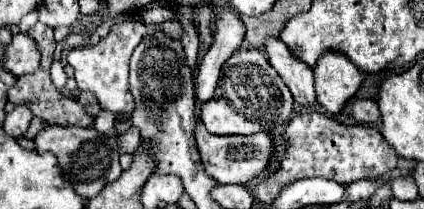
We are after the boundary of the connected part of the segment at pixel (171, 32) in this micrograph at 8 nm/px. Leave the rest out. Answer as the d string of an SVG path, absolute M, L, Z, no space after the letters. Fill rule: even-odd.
M173 18L169 22L163 22L161 28L159 28L159 32L163 32L169 38L179 38L181 40L181 36L183 36L183 24L177 18Z

